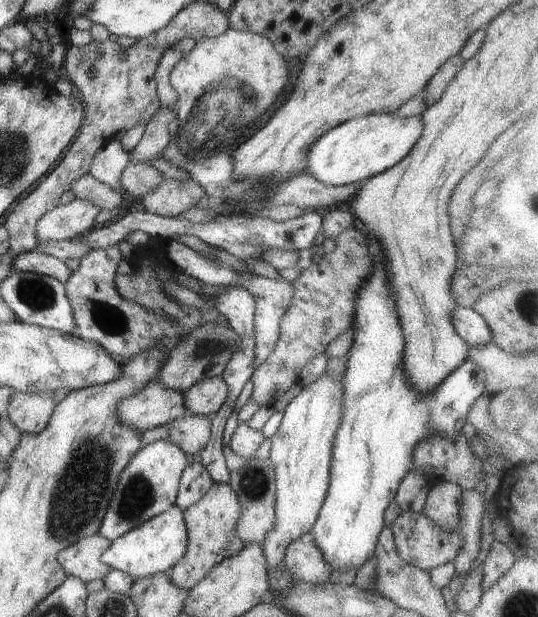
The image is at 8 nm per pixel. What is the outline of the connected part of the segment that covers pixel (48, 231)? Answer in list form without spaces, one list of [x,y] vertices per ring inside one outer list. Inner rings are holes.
[[[78,197],[70,203],[58,204],[38,220],[38,243],[50,240],[71,240],[84,236],[95,227],[96,216],[101,211],[98,204]]]

